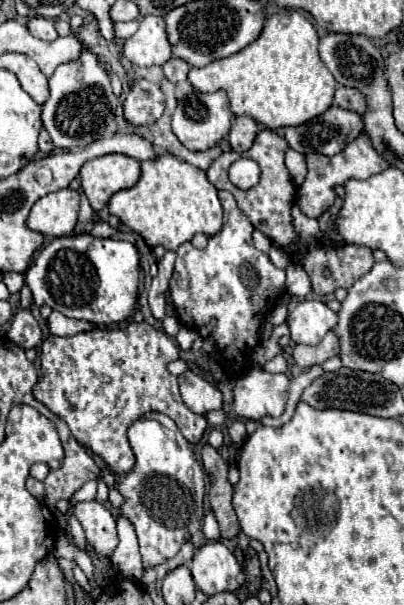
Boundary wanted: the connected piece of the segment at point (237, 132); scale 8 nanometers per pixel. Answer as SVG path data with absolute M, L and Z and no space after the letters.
M236 117L232 123L232 129L230 129L230 135L228 135L232 151L236 151L236 153L248 151L254 143L256 135L258 135L258 125L252 117Z

